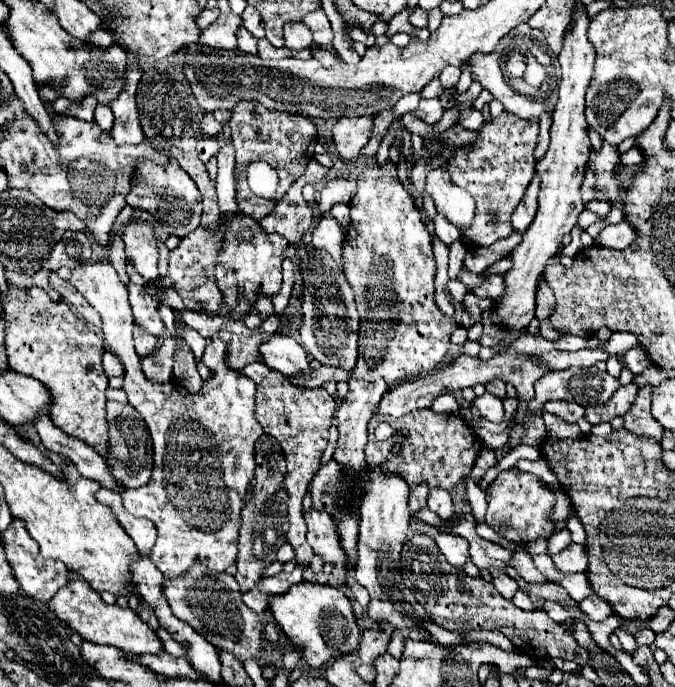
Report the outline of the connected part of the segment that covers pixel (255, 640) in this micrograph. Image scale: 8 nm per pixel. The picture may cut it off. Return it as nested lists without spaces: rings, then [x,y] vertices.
[[[193,563],[193,567],[179,575],[179,579],[165,579],[163,595],[171,611],[175,611],[179,619],[199,631],[199,635],[203,635],[207,641],[215,643],[215,647],[231,651],[239,661],[261,657],[263,621],[243,603],[239,585],[233,575],[225,571],[211,571],[201,563]]]

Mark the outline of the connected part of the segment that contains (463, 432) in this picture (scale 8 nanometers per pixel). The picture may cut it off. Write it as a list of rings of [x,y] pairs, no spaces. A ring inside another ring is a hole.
[[[423,409],[417,411],[415,415],[403,415],[399,419],[391,419],[389,415],[377,415],[377,419],[373,417],[369,421],[369,443],[367,443],[367,471],[371,469],[371,465],[381,465],[383,469],[391,471],[397,469],[399,475],[411,483],[411,489],[415,489],[419,483],[427,483],[431,489],[433,487],[441,487],[447,491],[455,491],[459,487],[459,483],[471,475],[471,467],[475,463],[475,457],[481,449],[479,439],[473,435],[471,427],[465,423],[463,417],[459,415],[451,415],[451,413],[435,413],[431,409]],[[385,421],[391,427],[399,429],[399,427],[407,427],[409,429],[409,437],[399,437],[397,433],[393,433],[387,441],[379,441],[375,437],[375,427]],[[399,445],[401,451],[397,455],[391,453],[391,447]]]

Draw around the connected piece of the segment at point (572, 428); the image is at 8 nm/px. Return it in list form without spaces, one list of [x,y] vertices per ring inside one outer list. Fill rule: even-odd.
[[[543,413],[543,419],[545,419],[545,427],[547,427],[547,433],[553,435],[553,437],[559,437],[559,439],[565,439],[565,437],[579,437],[581,431],[579,431],[579,425],[577,423],[567,423],[565,419],[557,419],[557,415],[551,415],[551,413]]]

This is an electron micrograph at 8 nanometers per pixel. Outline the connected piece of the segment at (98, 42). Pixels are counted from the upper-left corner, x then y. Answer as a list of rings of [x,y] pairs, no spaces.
[[[99,27],[97,31],[93,31],[89,37],[87,37],[87,43],[95,45],[95,47],[111,47],[113,45],[113,39],[111,39],[111,31]]]

